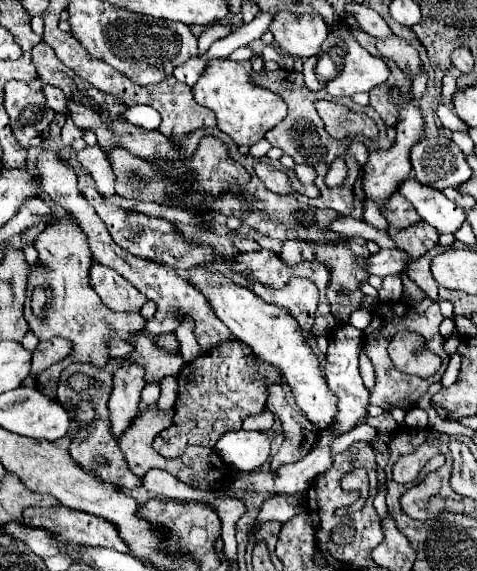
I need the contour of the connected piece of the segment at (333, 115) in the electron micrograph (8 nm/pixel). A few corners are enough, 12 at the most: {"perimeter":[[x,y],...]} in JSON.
{"perimeter":[[317,102],[329,134],[377,138],[373,118],[347,106]]}

